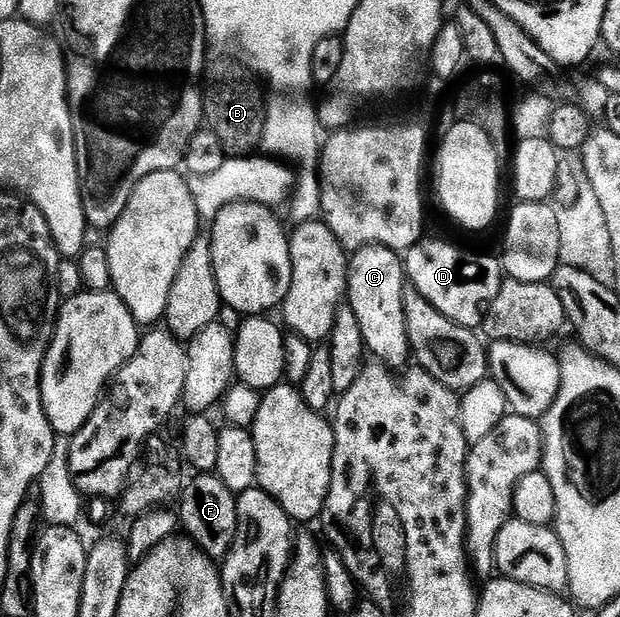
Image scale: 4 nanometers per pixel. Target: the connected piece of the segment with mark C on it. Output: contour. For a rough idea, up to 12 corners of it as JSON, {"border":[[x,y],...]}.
{"border":[[369,244],[349,257],[345,291],[375,361],[405,369],[403,257]]}

